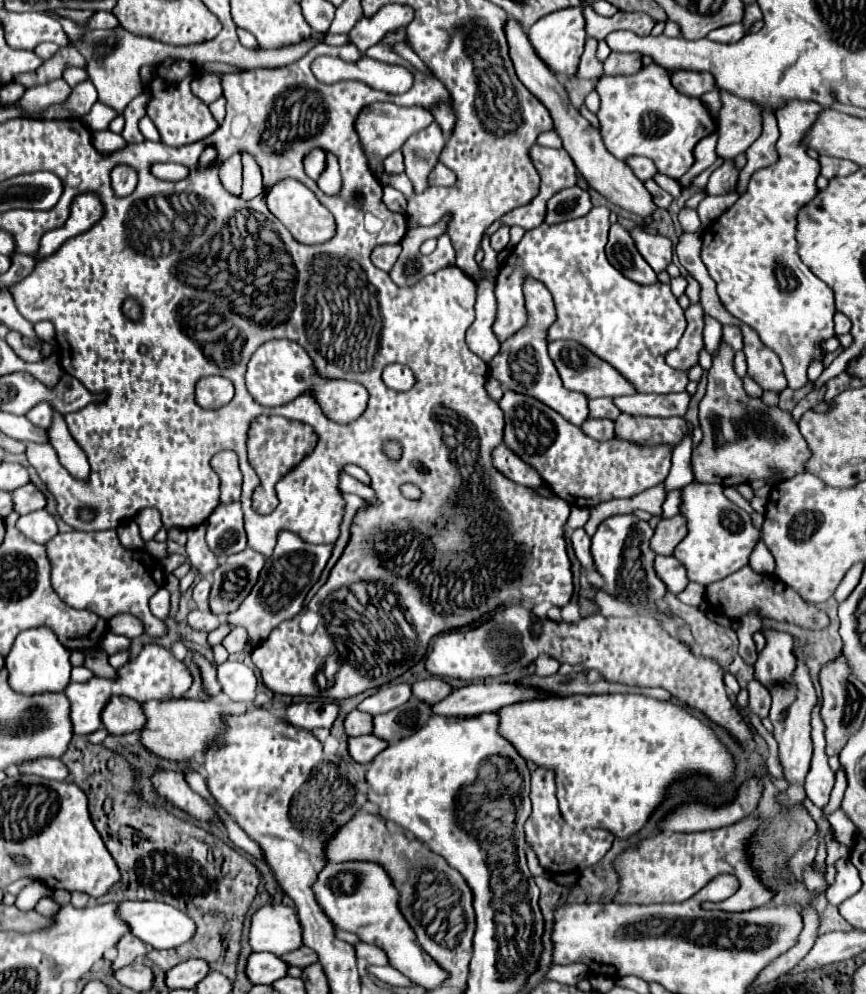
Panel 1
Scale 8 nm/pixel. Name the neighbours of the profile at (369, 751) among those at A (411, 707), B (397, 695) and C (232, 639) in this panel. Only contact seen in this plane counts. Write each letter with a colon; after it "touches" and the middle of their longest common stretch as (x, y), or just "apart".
A: touches (380, 738)
B: apart
C: apart

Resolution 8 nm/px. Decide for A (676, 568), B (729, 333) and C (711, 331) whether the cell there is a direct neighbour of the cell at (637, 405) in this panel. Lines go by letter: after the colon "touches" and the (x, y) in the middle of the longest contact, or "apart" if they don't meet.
A: apart
B: apart
C: apart

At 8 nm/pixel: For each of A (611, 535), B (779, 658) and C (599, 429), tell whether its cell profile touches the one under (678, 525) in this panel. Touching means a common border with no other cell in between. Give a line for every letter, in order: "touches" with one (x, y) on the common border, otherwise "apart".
A: touches (649, 543)
B: apart
C: apart

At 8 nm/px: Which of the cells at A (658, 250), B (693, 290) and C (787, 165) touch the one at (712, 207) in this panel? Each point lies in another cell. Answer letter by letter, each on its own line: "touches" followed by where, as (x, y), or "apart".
A: apart
B: apart
C: touches (723, 212)

